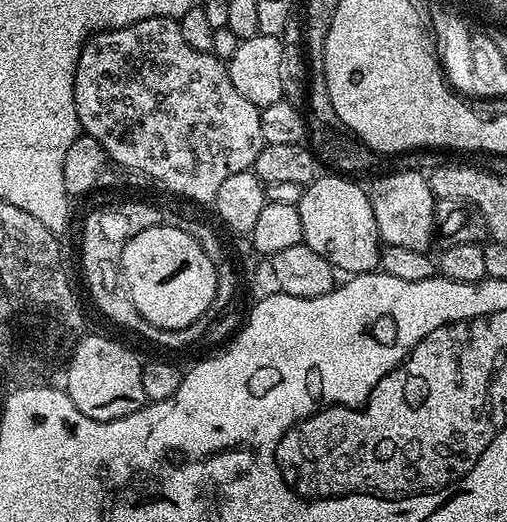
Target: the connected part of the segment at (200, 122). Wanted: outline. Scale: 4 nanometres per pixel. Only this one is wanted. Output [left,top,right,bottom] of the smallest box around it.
[75,18,265,204]

